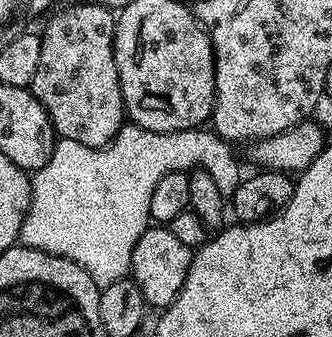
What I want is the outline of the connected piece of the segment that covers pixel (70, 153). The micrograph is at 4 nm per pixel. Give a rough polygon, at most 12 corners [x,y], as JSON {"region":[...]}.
{"region":[[205,127],[57,139],[21,245],[100,289],[129,273],[151,193]]}

